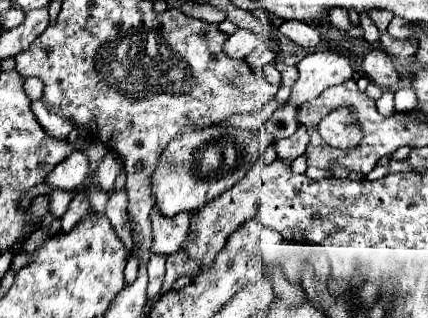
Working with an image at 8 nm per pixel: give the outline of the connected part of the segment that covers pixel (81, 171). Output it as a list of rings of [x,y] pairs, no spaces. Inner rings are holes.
[[[76,149],[76,151],[72,151],[70,157],[66,157],[62,163],[58,163],[54,167],[54,171],[46,179],[46,183],[56,189],[74,191],[88,179],[88,175],[90,175],[90,159],[88,159],[86,151]]]

